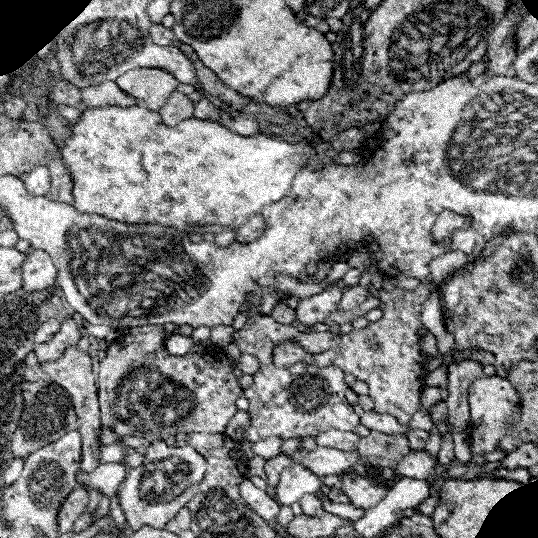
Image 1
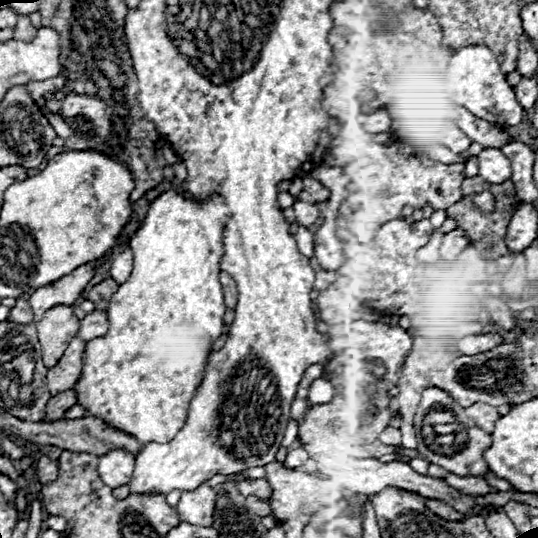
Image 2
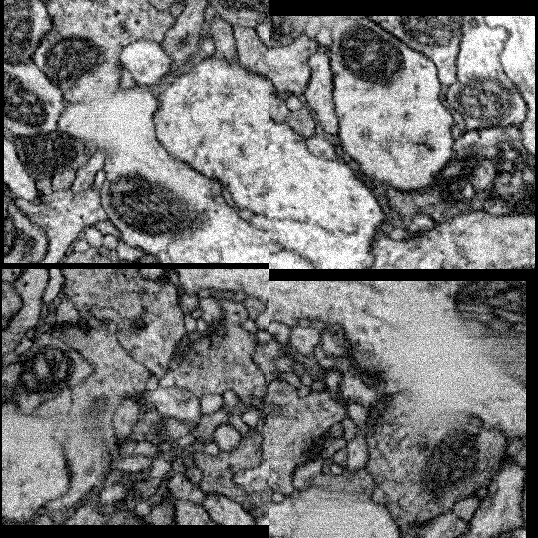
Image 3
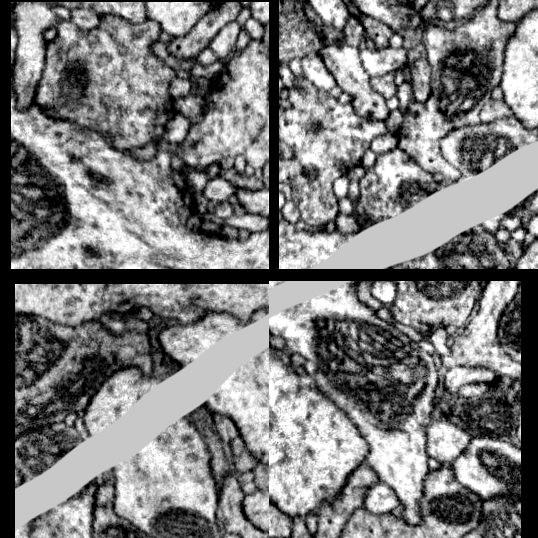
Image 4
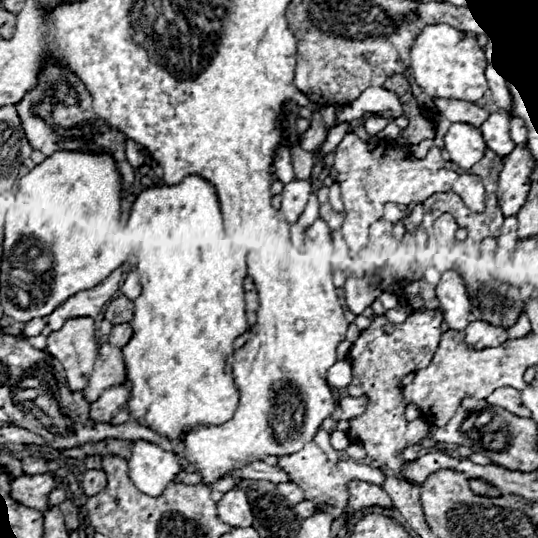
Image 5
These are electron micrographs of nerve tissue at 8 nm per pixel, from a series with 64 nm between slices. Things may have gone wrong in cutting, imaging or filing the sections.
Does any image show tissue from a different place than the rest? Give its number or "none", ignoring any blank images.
none

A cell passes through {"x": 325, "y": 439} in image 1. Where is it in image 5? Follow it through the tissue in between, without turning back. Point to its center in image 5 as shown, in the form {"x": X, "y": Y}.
{"x": 445, "y": 228}

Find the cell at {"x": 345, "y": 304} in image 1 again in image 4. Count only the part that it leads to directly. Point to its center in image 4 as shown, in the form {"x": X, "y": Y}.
{"x": 218, "y": 190}

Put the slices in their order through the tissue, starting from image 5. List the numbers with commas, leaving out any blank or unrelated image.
5, 3, 2, 4, 1

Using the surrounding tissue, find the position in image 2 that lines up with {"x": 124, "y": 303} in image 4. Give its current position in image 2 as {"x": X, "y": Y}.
{"x": 185, "y": 149}

